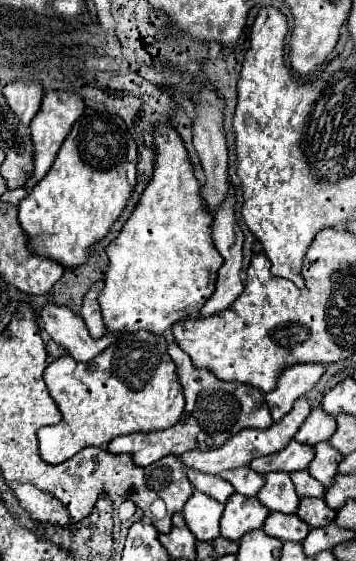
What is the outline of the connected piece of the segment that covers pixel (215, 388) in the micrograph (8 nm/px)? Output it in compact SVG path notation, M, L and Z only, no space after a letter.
M169 344L169 356L173 356L177 372L181 372L181 386L185 392L185 412L181 420L165 430L117 436L107 446L109 452L127 452L133 456L137 466L147 466L167 454L181 456L187 450L209 450L213 446L221 446L229 436L243 428L267 428L273 422L265 396L259 388L241 382L223 382L211 370L195 368L191 358L177 344Z

